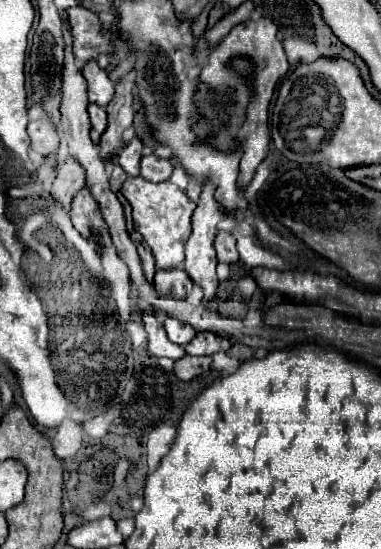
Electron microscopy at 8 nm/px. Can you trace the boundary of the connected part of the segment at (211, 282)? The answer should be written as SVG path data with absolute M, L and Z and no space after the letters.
M204 181L202 185L202 195L200 195L200 201L196 205L196 211L194 211L194 217L192 217L192 235L190 239L186 241L184 249L186 249L186 261L184 261L184 271L188 273L188 277L202 287L204 291L204 301L206 299L212 299L216 289L218 289L218 277L216 277L216 253L214 253L214 247L212 247L212 241L214 241L214 235L216 235L216 223L224 217L220 211L222 207L214 201L214 185L210 181Z

